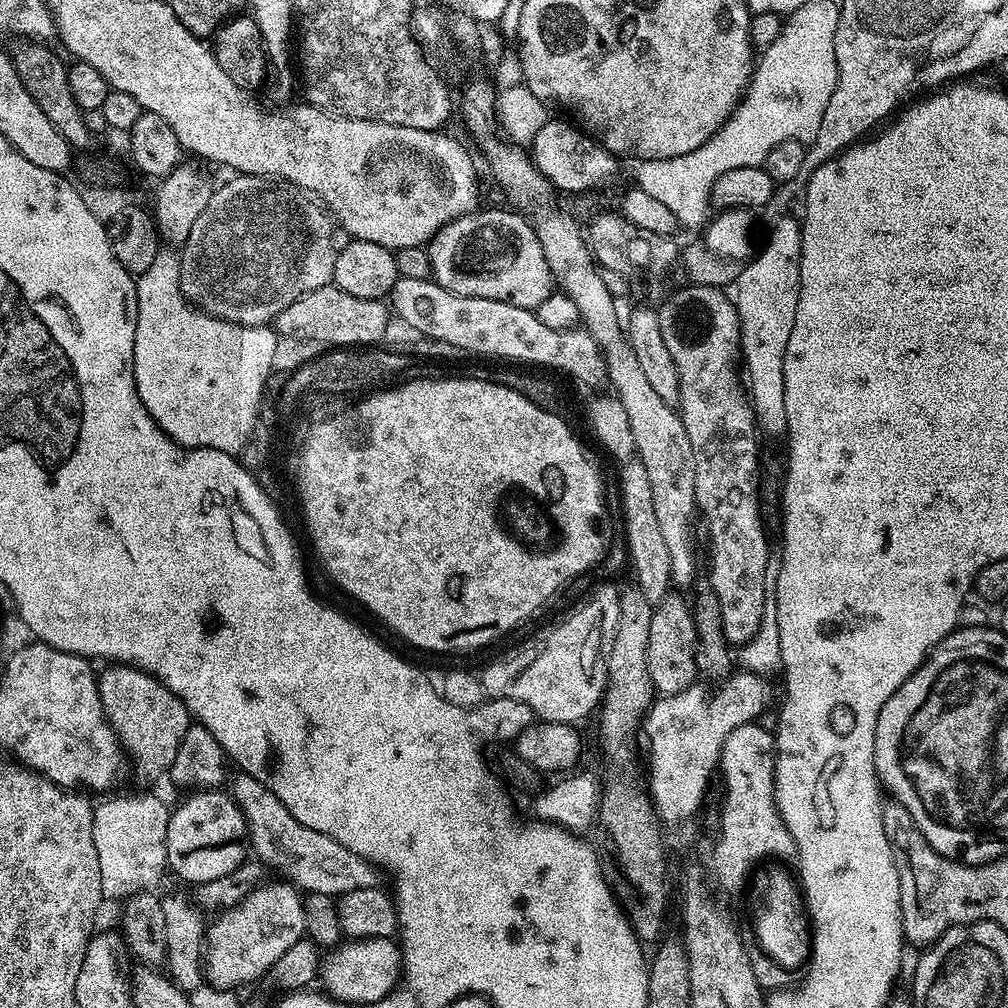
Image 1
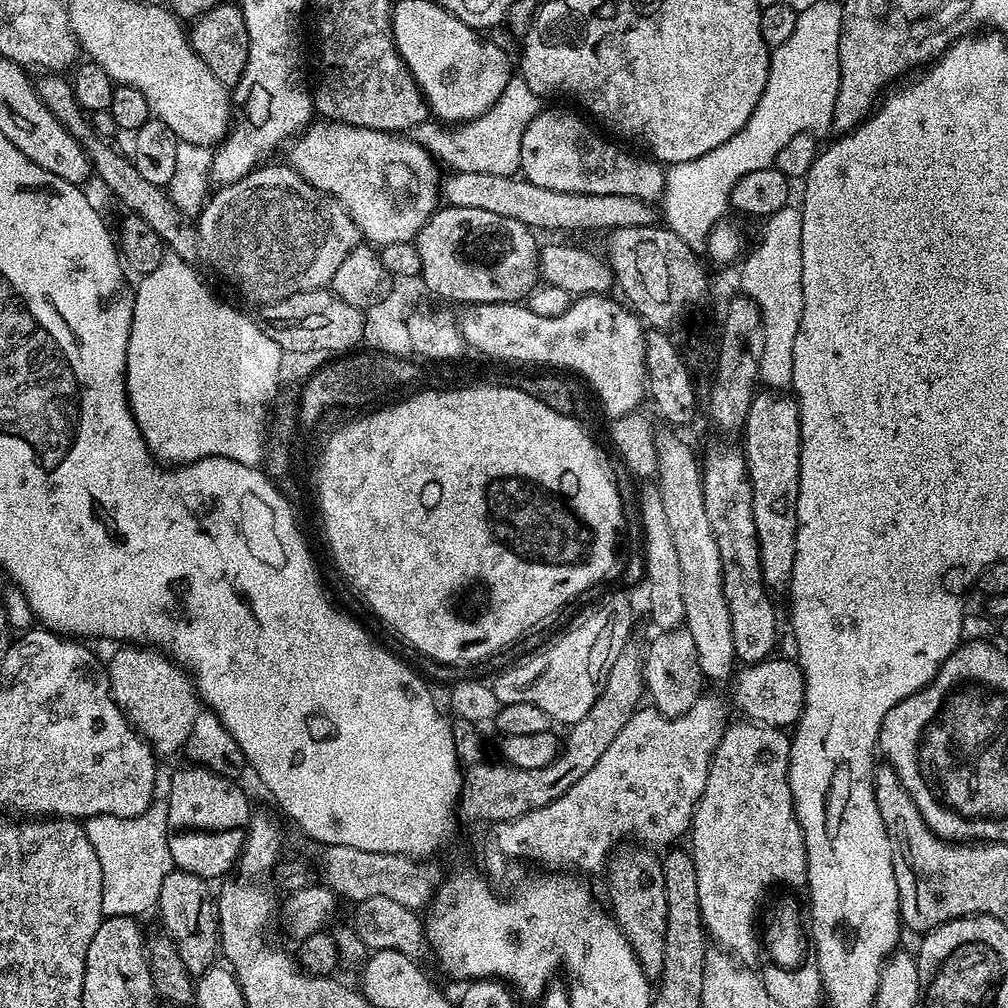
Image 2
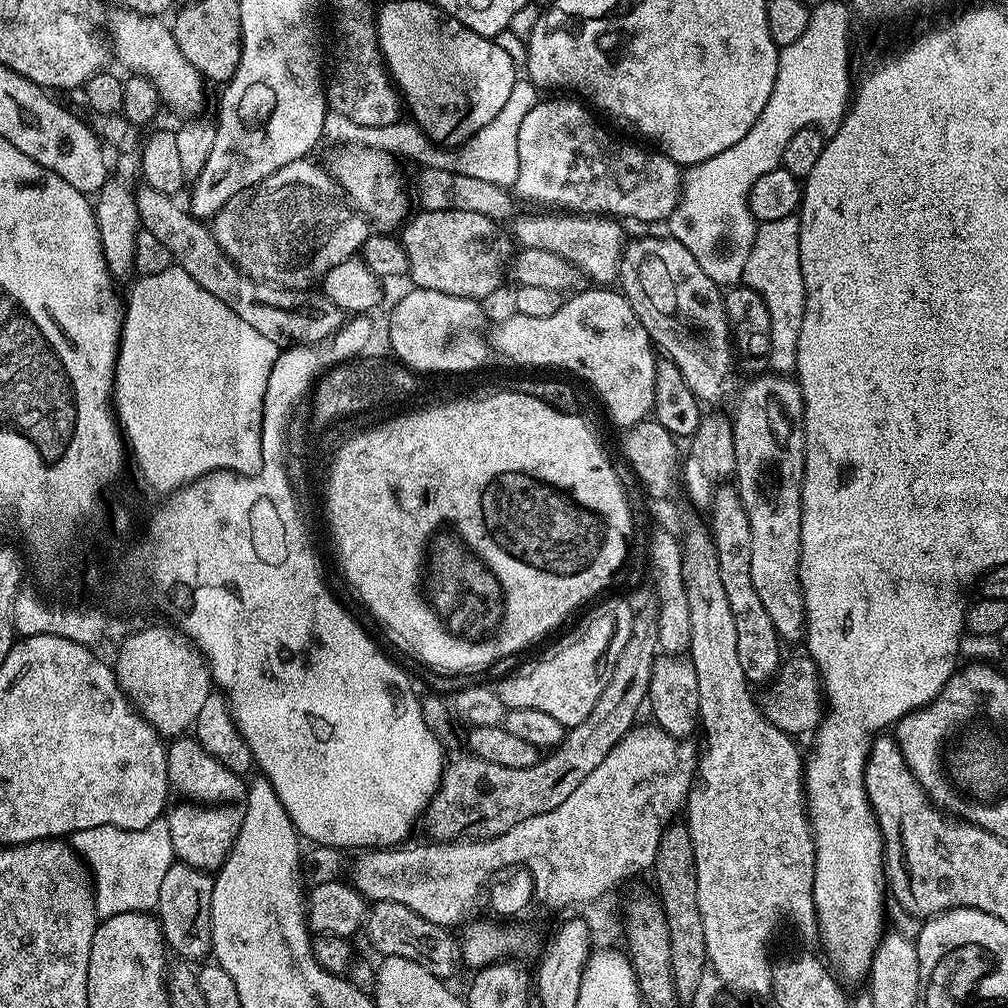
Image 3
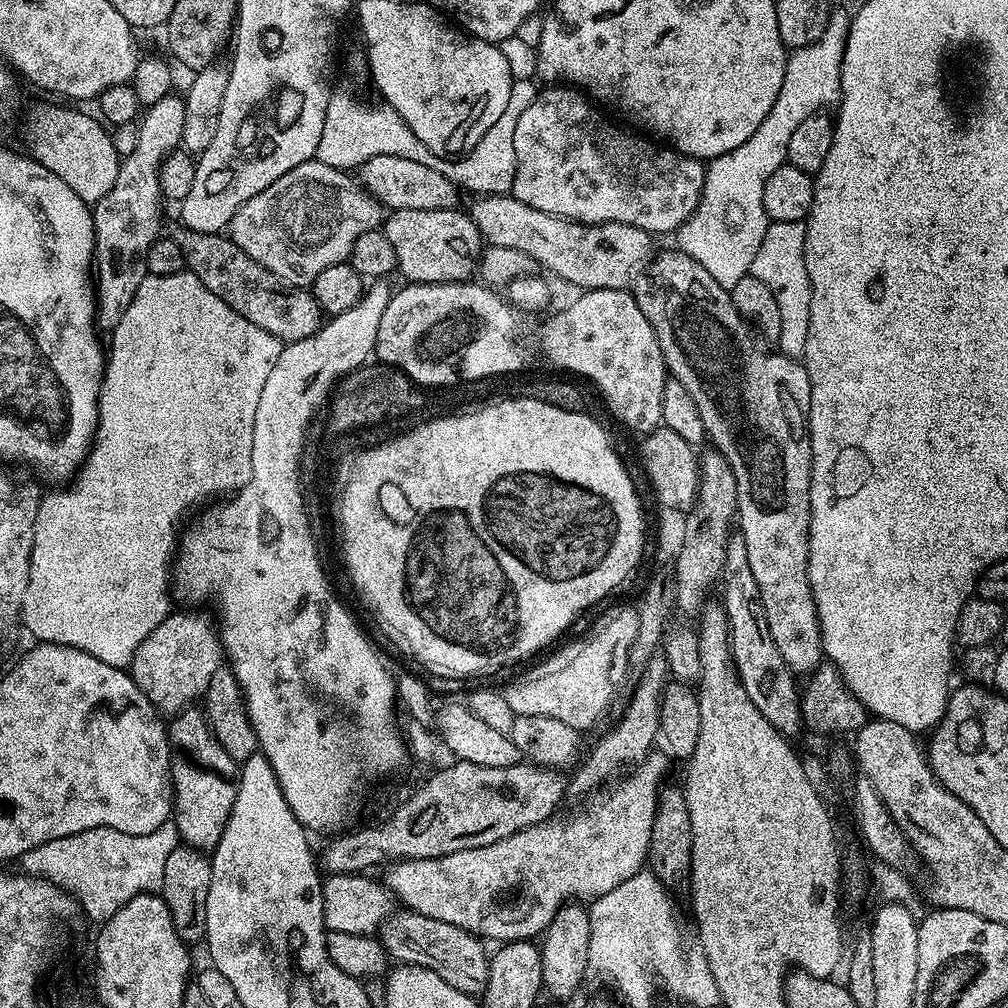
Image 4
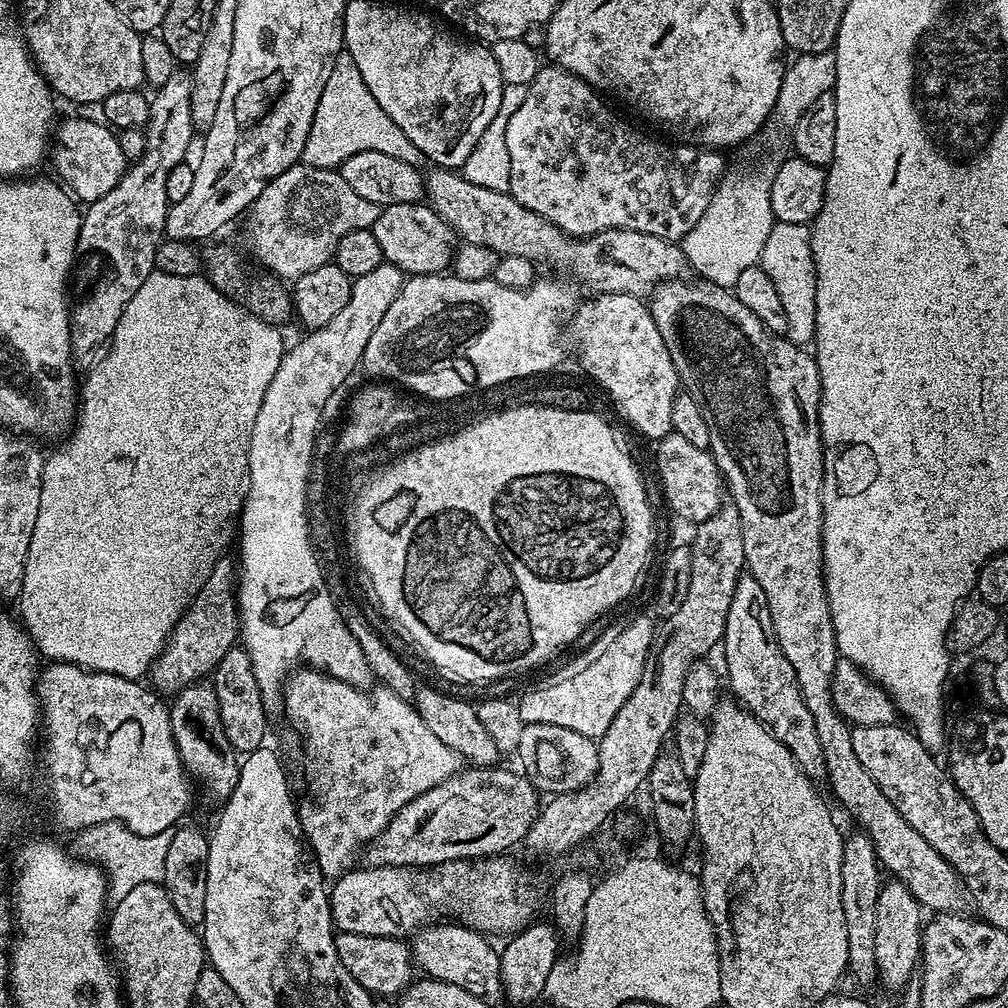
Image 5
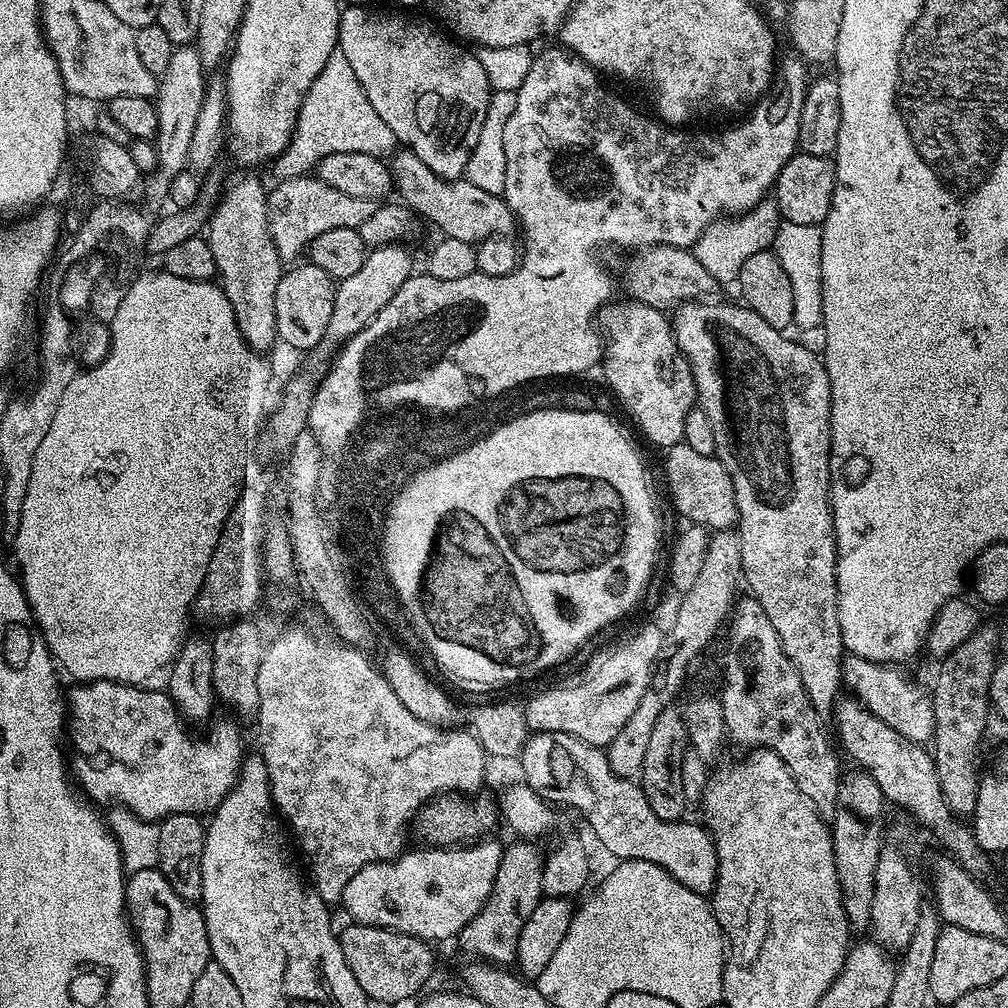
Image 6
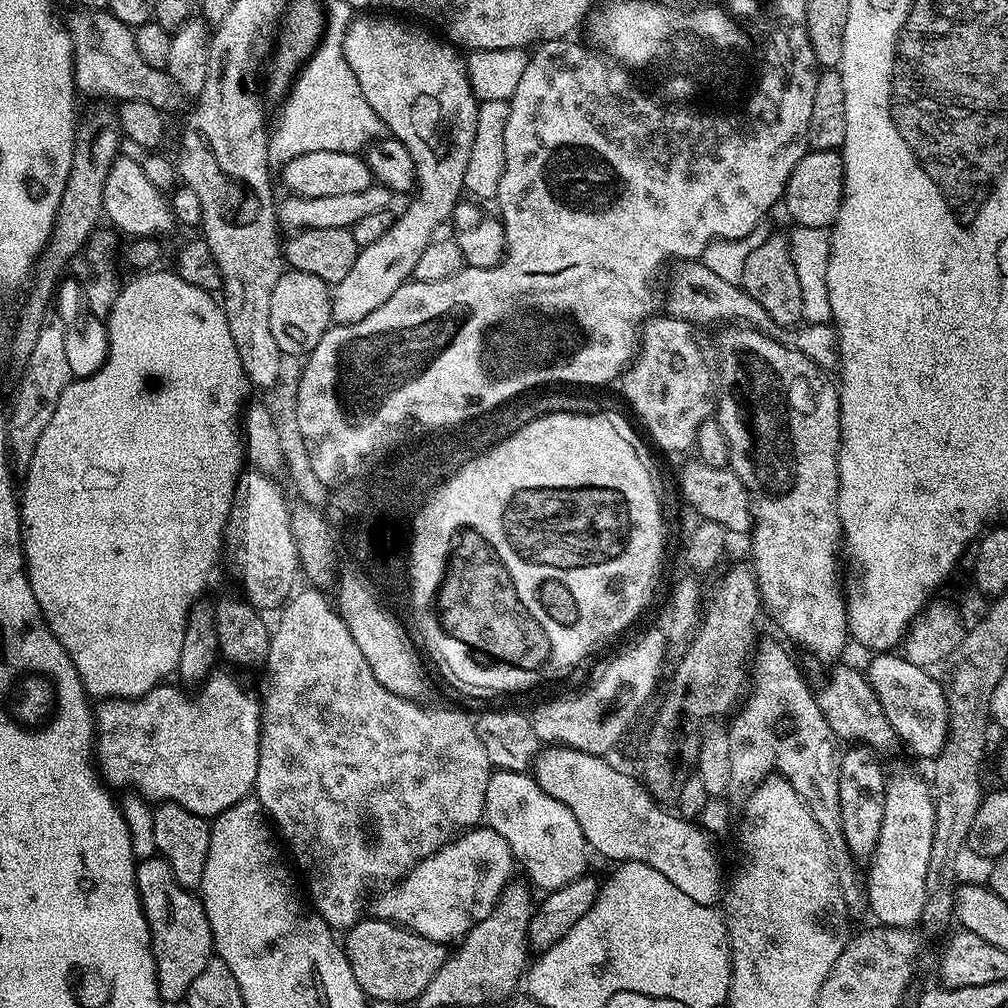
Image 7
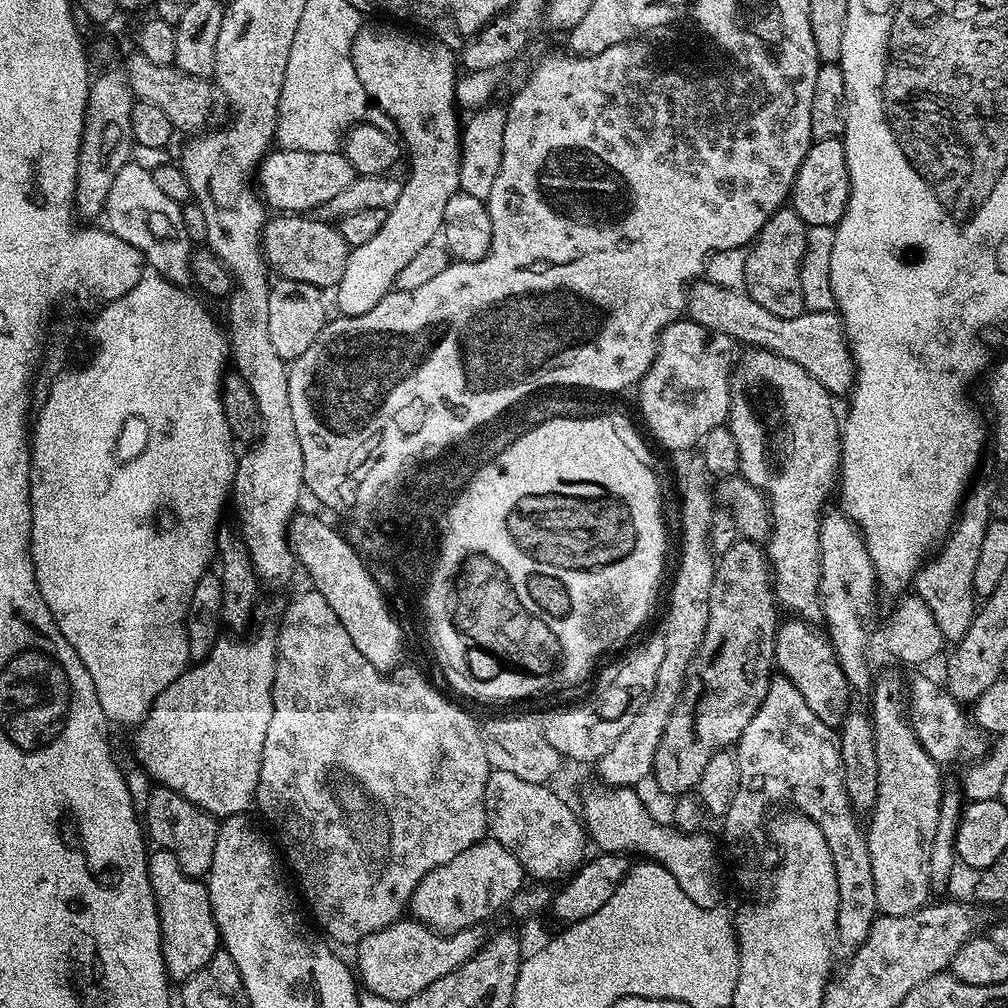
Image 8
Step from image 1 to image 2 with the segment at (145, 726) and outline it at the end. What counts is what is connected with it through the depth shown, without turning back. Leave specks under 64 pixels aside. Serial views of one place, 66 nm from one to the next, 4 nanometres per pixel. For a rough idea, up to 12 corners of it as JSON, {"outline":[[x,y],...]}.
{"outline":[[151,646],[106,660],[112,697],[157,757],[202,711],[194,681]]}

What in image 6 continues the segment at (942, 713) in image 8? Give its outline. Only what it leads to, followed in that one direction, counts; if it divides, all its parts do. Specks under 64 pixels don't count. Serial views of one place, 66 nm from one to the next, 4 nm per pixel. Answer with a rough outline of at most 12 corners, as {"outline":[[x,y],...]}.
{"outline":[[845,655],[843,687],[886,726],[927,745],[931,695],[895,664]]}

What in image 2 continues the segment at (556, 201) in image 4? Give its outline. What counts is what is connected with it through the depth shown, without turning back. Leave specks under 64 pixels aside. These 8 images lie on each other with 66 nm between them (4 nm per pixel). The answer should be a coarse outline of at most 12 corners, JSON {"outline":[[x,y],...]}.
{"outline":[[545,107],[523,179],[570,194],[664,195],[665,169]]}

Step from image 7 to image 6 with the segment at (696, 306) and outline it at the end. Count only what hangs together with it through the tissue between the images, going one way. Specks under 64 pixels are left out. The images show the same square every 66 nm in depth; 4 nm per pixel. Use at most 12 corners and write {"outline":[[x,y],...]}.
{"outline":[[641,248],[624,272],[633,301],[661,310],[712,298],[695,251]]}

